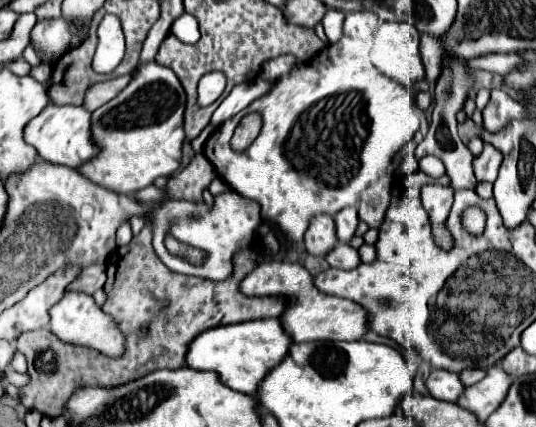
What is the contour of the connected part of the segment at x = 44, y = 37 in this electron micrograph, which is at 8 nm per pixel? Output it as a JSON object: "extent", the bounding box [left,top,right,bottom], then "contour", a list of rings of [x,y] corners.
{"extent":[33,17,73,63],"contour":[[[65,17],[43,19],[33,29],[33,39],[37,39],[33,47],[41,55],[43,63],[49,63],[49,59],[53,59],[53,55],[59,57],[61,51],[65,51],[67,41],[73,39],[71,23]]]}

